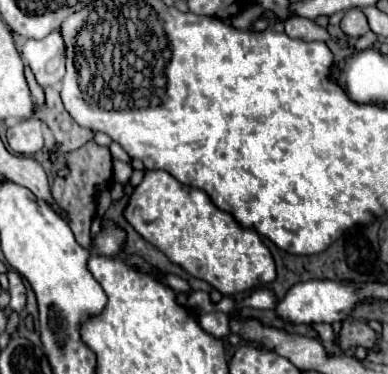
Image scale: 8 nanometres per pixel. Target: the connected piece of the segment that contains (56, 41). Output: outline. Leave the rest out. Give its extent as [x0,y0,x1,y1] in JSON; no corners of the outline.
[23,29,65,87]

